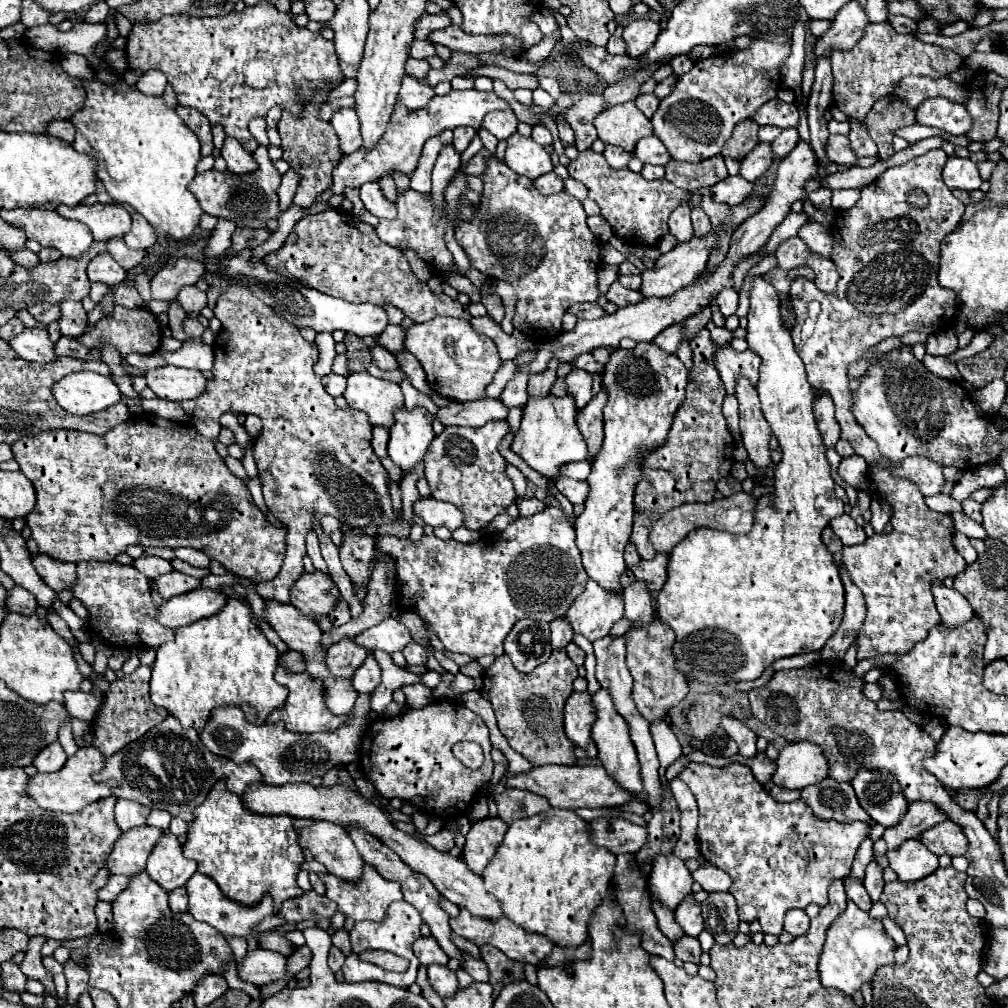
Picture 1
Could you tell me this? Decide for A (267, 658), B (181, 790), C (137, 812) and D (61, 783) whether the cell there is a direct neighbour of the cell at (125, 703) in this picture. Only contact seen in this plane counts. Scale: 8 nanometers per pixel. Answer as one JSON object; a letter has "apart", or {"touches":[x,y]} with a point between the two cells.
{"A":{"touches":[151,699]},"B":{"touches":[136,739]},"C":"apart","D":{"touches":[98,750]}}

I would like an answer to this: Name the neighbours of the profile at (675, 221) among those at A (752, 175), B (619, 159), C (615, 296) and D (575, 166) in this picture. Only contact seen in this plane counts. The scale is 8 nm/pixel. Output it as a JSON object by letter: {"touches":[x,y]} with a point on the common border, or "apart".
{"A":"apart","B":"apart","C":"apart","D":{"touches":[672,211]}}

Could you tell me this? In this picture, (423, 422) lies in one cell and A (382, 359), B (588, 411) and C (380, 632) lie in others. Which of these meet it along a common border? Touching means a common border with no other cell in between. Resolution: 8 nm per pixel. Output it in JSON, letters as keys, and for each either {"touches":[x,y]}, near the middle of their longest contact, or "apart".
{"A":"apart","B":"apart","C":"apart"}

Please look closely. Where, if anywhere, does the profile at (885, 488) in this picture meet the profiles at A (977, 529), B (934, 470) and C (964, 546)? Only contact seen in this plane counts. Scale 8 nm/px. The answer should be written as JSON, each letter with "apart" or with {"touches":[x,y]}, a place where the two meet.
{"A":{"touches":[953,523]},"B":{"touches":[909,479]},"C":{"touches":[957,551]}}

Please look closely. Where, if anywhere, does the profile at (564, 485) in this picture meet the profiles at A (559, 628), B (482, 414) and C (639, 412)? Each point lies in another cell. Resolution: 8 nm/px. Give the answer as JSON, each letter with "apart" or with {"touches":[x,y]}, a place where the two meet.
{"A":"apart","B":"apart","C":{"touches":[588,492]}}

